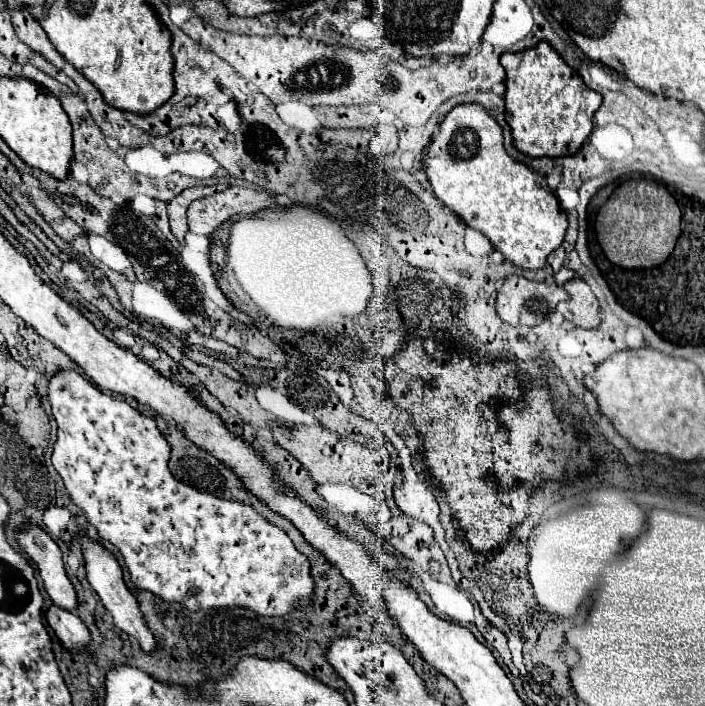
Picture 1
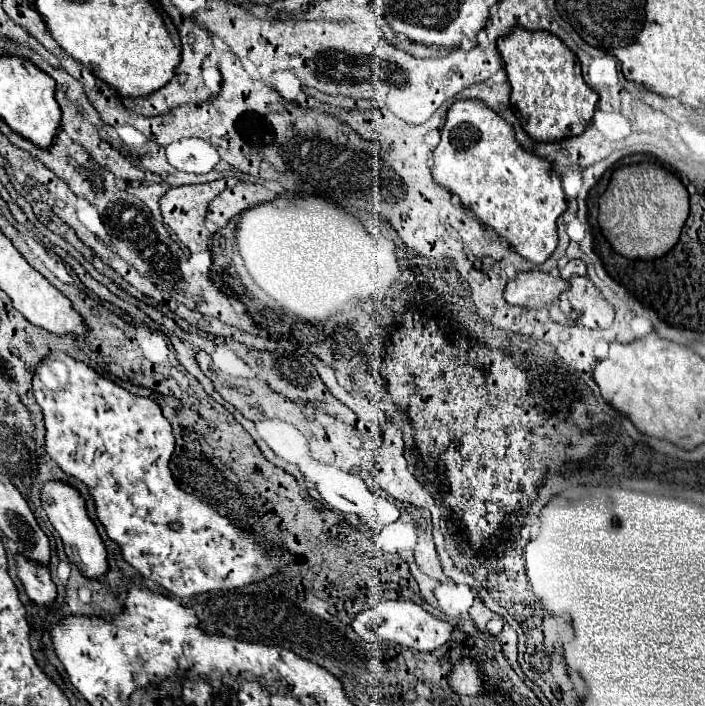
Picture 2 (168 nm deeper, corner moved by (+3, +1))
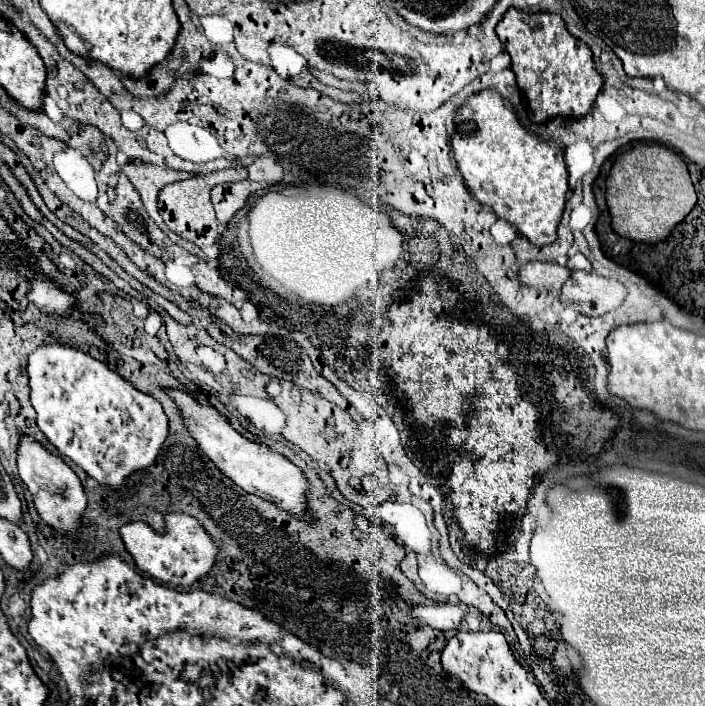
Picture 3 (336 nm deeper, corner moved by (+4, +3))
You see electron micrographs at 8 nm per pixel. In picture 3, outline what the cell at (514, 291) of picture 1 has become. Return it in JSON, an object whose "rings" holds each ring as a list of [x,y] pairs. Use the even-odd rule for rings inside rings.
{"rings":[[[530,261],[520,267],[520,283],[526,287],[534,287],[534,289],[560,291],[568,277],[570,277],[570,269],[560,267],[556,263]]]}

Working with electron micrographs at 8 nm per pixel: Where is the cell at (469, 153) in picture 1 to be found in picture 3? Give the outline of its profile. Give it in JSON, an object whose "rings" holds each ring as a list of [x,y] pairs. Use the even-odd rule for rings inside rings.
{"rings":[[[484,89],[470,95],[466,103],[458,109],[450,145],[454,151],[456,167],[462,173],[466,187],[480,205],[490,207],[498,219],[514,225],[514,229],[536,247],[544,247],[556,241],[556,227],[560,223],[568,191],[568,171],[562,157],[562,147],[558,143],[528,133],[518,123],[516,115],[504,105],[500,93]]]}

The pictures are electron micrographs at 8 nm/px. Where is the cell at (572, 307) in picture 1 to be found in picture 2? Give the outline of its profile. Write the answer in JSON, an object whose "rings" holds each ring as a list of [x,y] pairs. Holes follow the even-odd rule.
{"rings":[[[575,275],[569,279],[569,283],[571,287],[563,291],[559,297],[563,313],[585,327],[601,327],[601,329],[611,327],[615,309],[593,285],[593,281],[587,275],[585,277]]]}

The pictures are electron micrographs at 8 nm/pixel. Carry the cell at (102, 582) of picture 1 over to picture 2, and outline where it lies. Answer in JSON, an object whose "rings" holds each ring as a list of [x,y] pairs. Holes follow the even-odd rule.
{"rings":[[[51,479],[43,485],[39,499],[43,503],[43,509],[51,521],[51,525],[55,527],[55,531],[59,533],[63,547],[65,547],[65,555],[69,557],[69,561],[73,561],[79,571],[87,577],[101,577],[107,573],[107,551],[103,545],[103,539],[97,533],[95,523],[89,519],[87,509],[85,509],[85,499],[79,495],[79,491],[67,483],[67,481],[57,481]]]}

